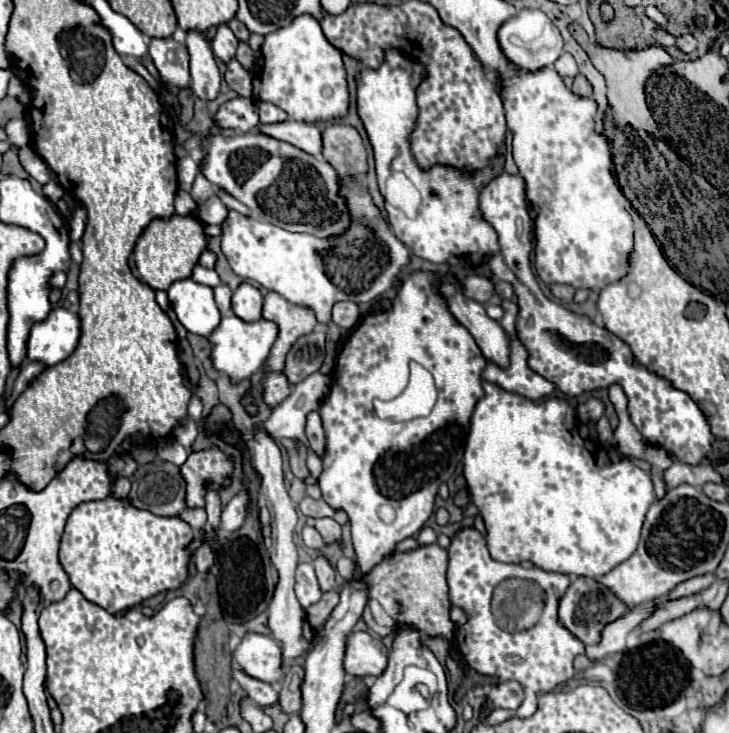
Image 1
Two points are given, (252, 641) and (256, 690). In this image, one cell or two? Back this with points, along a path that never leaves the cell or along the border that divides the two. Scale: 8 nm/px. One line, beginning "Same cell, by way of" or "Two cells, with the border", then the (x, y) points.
Two cells, with the border (237, 667), (242, 669), (243, 672), (246, 672), (248, 675), (250, 675), (250, 677), (255, 677), (260, 681), (265, 681), (266, 683), (276, 685)

